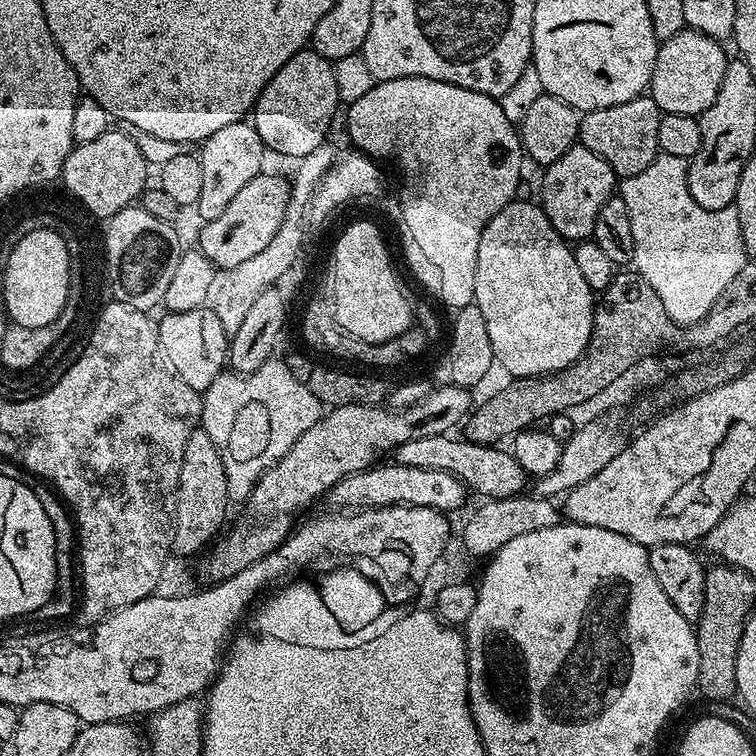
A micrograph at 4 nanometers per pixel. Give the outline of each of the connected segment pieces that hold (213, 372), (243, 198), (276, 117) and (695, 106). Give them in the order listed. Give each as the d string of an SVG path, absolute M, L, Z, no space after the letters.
M205 306L198 310L182 310L181 312L165 311L163 315L164 317L159 317L156 329L160 335L160 345L170 366L174 366L178 378L182 378L182 382L186 382L186 386L190 386L190 390L203 394L210 386L210 382L214 382L214 378L218 378L221 372L225 371L228 359L230 338L222 330L222 322L218 322L215 307Z
M261 170L254 178L250 178L250 182L246 182L241 192L226 205L226 210L218 214L218 218L205 220L199 225L198 250L216 269L227 270L242 266L242 262L262 254L262 250L266 250L266 246L273 240L274 234L278 234L278 226L282 226L286 218L290 184L285 177L283 180L268 171Z
M302 50L290 58L268 80L268 85L257 98L251 123L255 124L269 153L299 158L310 154L314 146L329 139L328 127L332 124L332 115L341 107L338 85L334 83L333 61L311 50Z
M685 27L683 32L674 34L674 38L663 41L657 47L650 95L653 102L660 107L661 113L690 115L699 118L707 110L710 102L714 102L714 98L718 98L718 86L722 86L722 74L726 74L730 56L729 53L724 53L724 47L725 45L721 41L701 32L695 32L690 27Z

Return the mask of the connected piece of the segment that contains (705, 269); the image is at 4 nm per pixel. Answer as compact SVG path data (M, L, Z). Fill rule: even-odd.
M663 154L657 155L656 160L650 162L650 166L646 166L646 170L642 170L642 174L623 177L618 184L618 194L626 202L626 210L630 210L630 226L634 230L635 271L639 272L642 278L646 278L646 282L650 282L650 286L654 286L654 291L657 292L658 299L662 301L662 306L666 306L666 314L670 314L670 318L675 324L686 325L698 322L712 309L714 302L718 302L722 290L726 290L726 286L730 286L734 274L738 274L738 270L742 270L742 266L746 262L742 230L740 229L735 207L723 208L722 210L706 210L702 206L698 206L698 202L694 202L694 198L690 196L690 190L688 189L688 160Z

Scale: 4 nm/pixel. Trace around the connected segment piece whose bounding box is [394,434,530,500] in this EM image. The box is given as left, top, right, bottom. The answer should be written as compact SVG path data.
M430 434L402 442L394 453L395 463L402 466L418 466L421 470L446 470L454 474L469 489L472 488L480 498L501 500L507 496L519 496L525 491L524 483L530 480L528 473L518 466L511 451L499 452L499 447L490 444L476 444L467 438L455 440L452 434Z

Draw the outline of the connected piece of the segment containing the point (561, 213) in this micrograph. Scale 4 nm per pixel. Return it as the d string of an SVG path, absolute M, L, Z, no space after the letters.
M573 146L558 158L558 162L547 165L543 169L544 181L538 184L538 200L544 209L546 218L558 230L558 234L569 242L579 242L591 237L594 221L598 219L598 210L614 194L618 177L594 150L586 150L583 146Z

